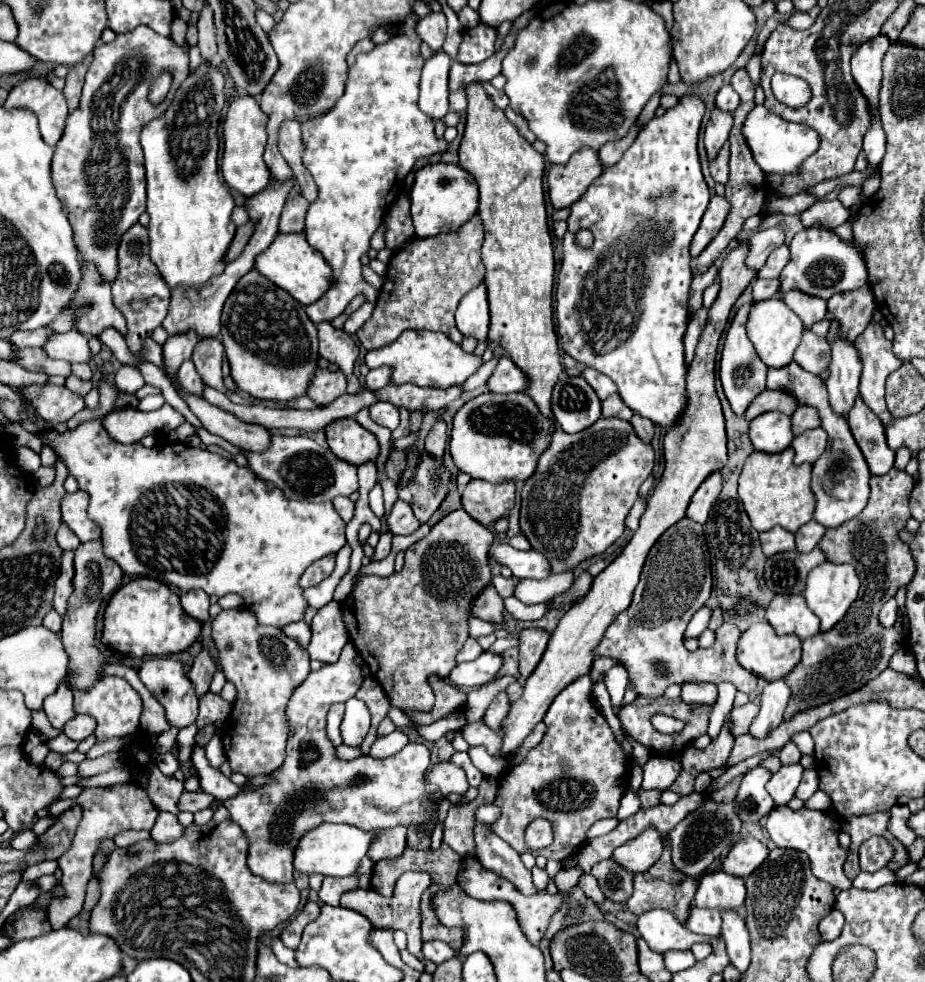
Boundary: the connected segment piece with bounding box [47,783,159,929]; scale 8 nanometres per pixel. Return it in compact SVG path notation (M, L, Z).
M121 783L121 785L113 785L111 789L85 789L77 797L77 803L83 807L83 819L79 823L79 829L73 837L69 851L65 855L61 855L61 859L57 859L59 869L63 873L61 885L65 889L65 895L55 897L47 909L49 923L53 929L65 927L65 923L71 917L81 913L87 883L93 875L93 855L99 847L99 841L105 837L113 839L113 835L117 835L119 831L125 831L125 829L147 829L149 831L159 815L157 809L153 807L151 799L147 797L147 793L137 783Z

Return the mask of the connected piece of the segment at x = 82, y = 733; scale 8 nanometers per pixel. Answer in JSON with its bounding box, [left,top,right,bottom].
[63,715,95,741]

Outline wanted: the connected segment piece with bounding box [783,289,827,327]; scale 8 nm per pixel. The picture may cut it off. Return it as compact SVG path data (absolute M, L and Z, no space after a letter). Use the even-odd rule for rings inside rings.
M785 291L783 293L785 305L797 313L797 317L805 323L805 327L811 327L815 321L825 319L827 313L827 301L817 299L813 295L801 295L801 291Z

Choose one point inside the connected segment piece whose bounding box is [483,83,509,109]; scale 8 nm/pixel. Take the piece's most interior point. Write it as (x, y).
(499, 98)

